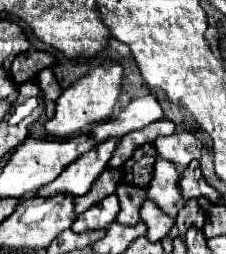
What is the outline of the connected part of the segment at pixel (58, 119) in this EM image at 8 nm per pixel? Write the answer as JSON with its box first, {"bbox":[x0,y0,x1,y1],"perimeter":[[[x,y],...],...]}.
{"bbox":[44,59,124,139],"perimeter":[[[110,59],[102,61],[88,75],[80,77],[72,87],[63,90],[62,95],[56,101],[54,119],[46,121],[46,125],[44,125],[46,131],[56,139],[68,139],[68,137],[80,133],[86,125],[108,119],[112,115],[116,99],[118,99],[118,95],[122,91],[122,77],[124,77],[124,69],[122,69],[120,63],[114,63]]]}

